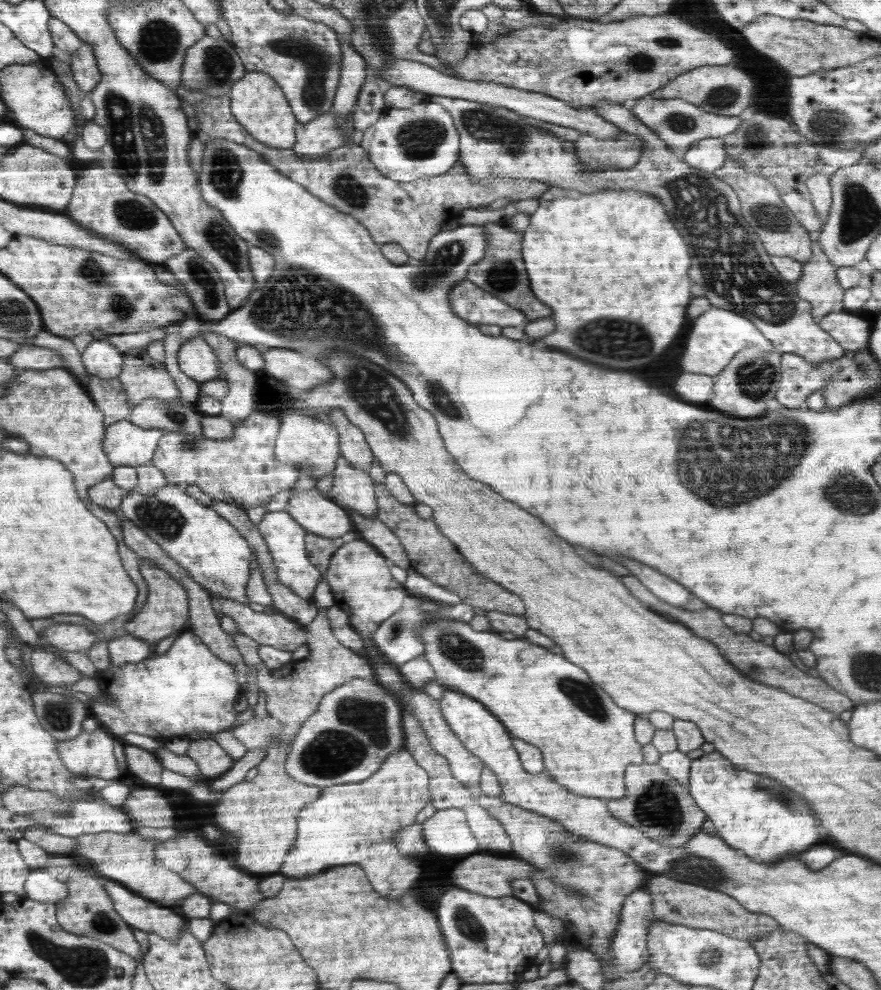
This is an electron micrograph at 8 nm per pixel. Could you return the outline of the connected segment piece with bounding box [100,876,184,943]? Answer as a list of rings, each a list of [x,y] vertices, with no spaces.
[[[104,878],[103,879],[104,887],[107,889],[107,893],[110,894],[110,897],[114,899],[114,907],[115,910],[119,913],[119,915],[123,918],[124,922],[127,922],[134,930],[140,929],[146,931],[148,934],[156,933],[160,935],[163,939],[167,941],[175,943],[180,937],[180,932],[182,932],[182,928],[184,928],[184,920],[178,916],[178,914],[174,914],[172,910],[168,910],[168,908],[162,908],[162,905],[158,906],[158,904],[152,904],[150,900],[144,900],[144,896],[136,894],[136,892],[131,891],[126,886],[118,886],[116,882],[110,882],[111,879]]]

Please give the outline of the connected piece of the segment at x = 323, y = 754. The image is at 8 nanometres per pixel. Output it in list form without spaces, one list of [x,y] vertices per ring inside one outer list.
[[[352,680],[325,694],[319,708],[304,722],[289,747],[287,773],[298,782],[317,786],[320,790],[334,785],[366,781],[378,772],[383,762],[404,746],[402,712],[396,695],[372,680]]]

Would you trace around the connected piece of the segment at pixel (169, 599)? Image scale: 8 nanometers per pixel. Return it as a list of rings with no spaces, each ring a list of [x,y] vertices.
[[[140,559],[139,571],[142,578],[146,580],[148,597],[146,604],[140,608],[140,612],[134,618],[124,622],[124,628],[126,632],[130,633],[130,636],[147,642],[149,647],[157,644],[162,648],[172,640],[176,630],[182,628],[182,624],[186,622],[190,598],[188,598],[187,590],[179,582],[179,579],[172,578],[168,571],[152,565],[152,562]]]

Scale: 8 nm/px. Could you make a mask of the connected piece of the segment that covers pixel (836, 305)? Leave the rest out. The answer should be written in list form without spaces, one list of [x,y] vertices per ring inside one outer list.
[[[817,235],[812,237],[812,256],[803,263],[801,277],[793,285],[798,296],[811,304],[812,316],[820,319],[827,314],[846,310],[843,305],[845,288],[840,286],[837,268],[821,249]]]

